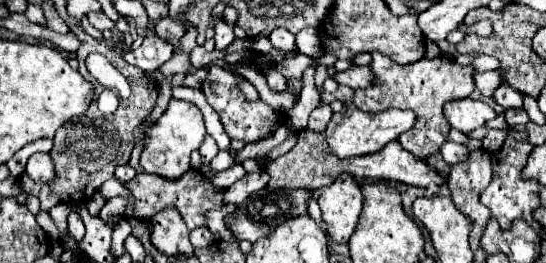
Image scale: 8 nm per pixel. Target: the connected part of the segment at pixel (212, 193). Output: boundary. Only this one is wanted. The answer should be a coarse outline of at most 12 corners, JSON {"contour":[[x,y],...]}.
{"contour":[[199,171],[179,179],[141,173],[127,183],[135,217],[177,207],[187,227],[207,227],[225,189]]}

